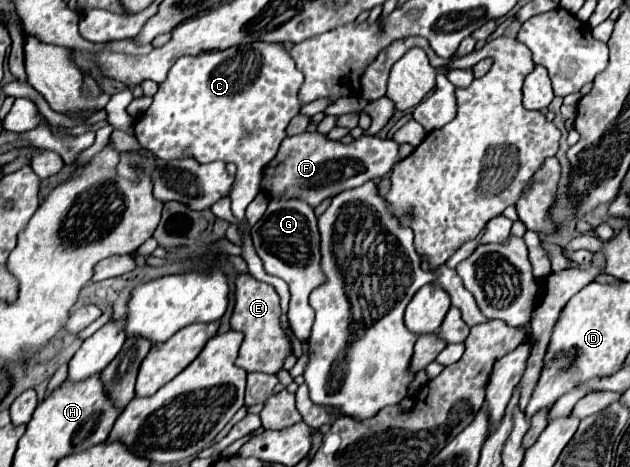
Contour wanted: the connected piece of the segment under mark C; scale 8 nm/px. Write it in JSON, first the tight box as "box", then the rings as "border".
{"box":[134,42,304,222],"border":[[[252,42],[248,46],[232,46],[226,50],[216,50],[216,52],[204,52],[198,56],[182,56],[170,70],[168,78],[158,86],[158,92],[154,94],[154,102],[152,106],[138,118],[138,122],[134,124],[134,132],[136,132],[136,140],[140,142],[142,148],[150,150],[152,154],[156,154],[162,160],[172,160],[172,158],[180,158],[186,154],[192,154],[198,162],[214,162],[214,160],[222,160],[222,162],[234,162],[237,166],[235,175],[235,183],[230,191],[232,214],[238,218],[238,222],[246,222],[246,208],[248,204],[254,200],[254,196],[258,194],[258,186],[260,186],[260,178],[262,178],[262,168],[276,156],[280,142],[286,138],[286,126],[288,122],[300,112],[300,100],[298,100],[298,92],[300,86],[304,82],[304,74],[300,74],[296,70],[296,62],[292,60],[292,56],[288,54],[288,50],[284,48],[284,44],[270,44],[270,42]]]}

